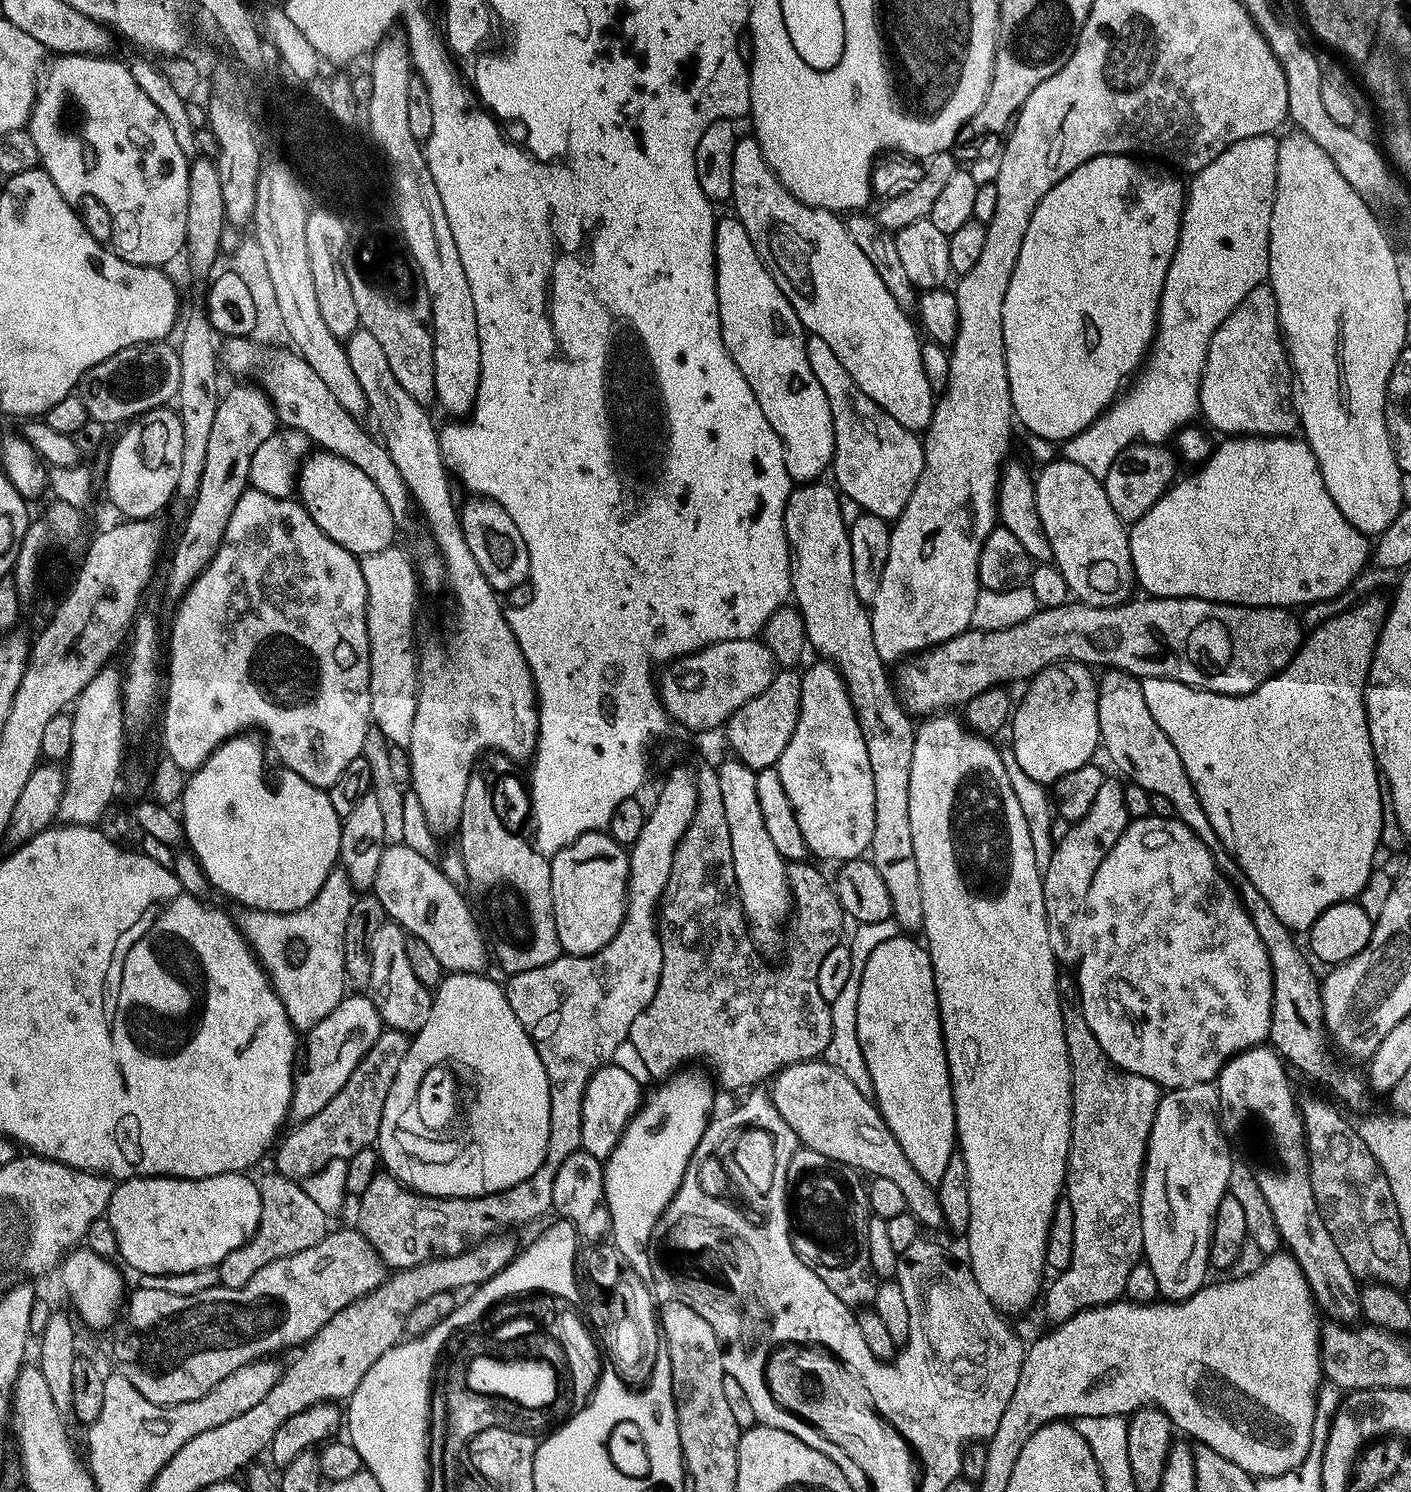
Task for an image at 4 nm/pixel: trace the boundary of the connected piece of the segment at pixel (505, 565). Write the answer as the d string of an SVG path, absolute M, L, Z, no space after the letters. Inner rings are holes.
M473 495L458 508L462 534L466 538L466 546L470 546L470 554L474 554L474 562L482 569L486 582L498 594L507 594L514 586L525 583L529 579L530 554L526 550L526 542L518 526L514 526L514 518L506 514L506 510L498 502L488 500L485 496Z

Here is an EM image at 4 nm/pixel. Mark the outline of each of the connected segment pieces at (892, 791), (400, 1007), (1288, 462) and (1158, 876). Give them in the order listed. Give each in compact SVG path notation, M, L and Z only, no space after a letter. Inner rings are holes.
M804 482L799 486L793 487L784 507L784 533L788 543L788 553L790 554L790 578L792 579L790 596L793 601L796 599L794 601L795 607L798 609L802 619L804 619L804 635L807 643L811 647L812 644L816 647L816 652L820 655L817 657L835 664L836 669L840 672L840 677L844 680L850 702L856 711L858 726L862 730L862 738L866 738L866 754L870 757L870 774L874 774L874 838L870 849L870 859L873 866L878 870L878 874L882 874L882 882L886 882L886 890L890 894L892 902L892 919L899 922L901 929L907 930L909 933L919 933L924 926L924 919L922 918L922 882L918 882L918 862L914 862L914 834L910 830L910 762L914 758L916 728L914 727L913 717L909 715L904 705L896 698L896 690L893 681L890 679L890 672L884 669L887 668L886 662L878 654L878 646L874 646L874 630L872 629L872 618L869 609L866 607L865 601L860 600L854 590L854 566L850 566L850 538L848 537L850 524L847 519L844 521L844 512L840 509L841 493L831 483L829 485L824 483Z
M383 922L368 940L368 988L381 1021L387 1027L414 1034L430 1018L432 992L410 971L406 958L405 931L395 922Z
M1247 434L1221 440L1193 476L1177 479L1164 497L1131 525L1128 545L1135 583L1139 587L1141 584L1149 597L1183 596L1242 607L1289 610L1349 591L1364 563L1369 563L1370 540L1350 526L1342 518L1342 510L1334 506L1307 442Z
M1147 816L1137 820L1129 819L1124 833L1114 842L1110 854L1102 858L1102 866L1090 882L1090 894L1086 898L1086 926L1084 927L1084 953L1076 972L1076 984L1080 987L1078 1003L1080 1012L1086 1018L1090 1030L1098 1038L1098 1044L1122 1070L1150 1078L1150 1082L1160 1085L1161 1089L1185 1088L1191 1084L1210 1084L1219 1077L1225 1062L1244 1052L1247 1048L1263 1045L1268 1040L1270 1018L1272 1017L1272 967L1266 954L1258 930L1240 901L1237 885L1225 876L1216 865L1213 849L1207 848L1181 820L1170 817Z

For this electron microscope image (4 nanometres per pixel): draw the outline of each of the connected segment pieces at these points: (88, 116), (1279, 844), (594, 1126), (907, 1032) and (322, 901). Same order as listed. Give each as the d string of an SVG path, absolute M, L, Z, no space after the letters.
M108 54L57 55L39 81L26 130L34 138L34 146L38 146L44 171L50 174L54 186L58 186L58 194L80 213L94 239L105 239L104 216L108 216L106 244L115 256L138 266L168 266L176 255L184 252L190 160L178 146L162 111L146 98L137 73L131 72L122 61L111 58Z
M1376 596L1363 600L1347 608L1341 616L1330 618L1311 629L1303 637L1303 643L1293 660L1268 681L1262 682L1252 693L1244 696L1224 696L1222 693L1206 692L1182 682L1171 681L1170 678L1146 677L1140 680L1142 694L1146 694L1146 706L1150 706L1150 714L1154 714L1154 722L1162 726L1166 738L1174 742L1174 750L1178 750L1178 758L1182 758L1186 774L1190 774L1190 782L1202 802L1202 810L1206 810L1206 818L1210 818L1210 826L1214 826L1214 834L1218 834L1221 845L1236 859L1243 879L1249 880L1254 890L1258 890L1258 894L1262 894L1262 898L1270 902L1270 910L1278 914L1278 918L1293 934L1307 933L1328 907L1344 901L1355 901L1374 871L1375 864L1372 863L1376 860L1376 848L1381 847L1380 831L1384 819L1378 782L1382 779L1382 773L1376 763L1374 746L1370 742L1368 715L1364 709L1364 687L1368 681L1370 662L1380 631L1388 616L1388 604Z
M615 1062L603 1064L586 1082L586 1090L582 1098L582 1138L580 1147L583 1151L594 1154L601 1162L608 1159L621 1134L632 1120L642 1103L641 1081L638 1081L622 1066Z
M901 934L892 940L882 942L878 950L866 958L866 970L862 970L860 979L860 989L858 990L858 1042L862 1046L862 1058L866 1058L866 1070L870 1070L870 1078L874 1082L874 1103L879 1108L886 1126L894 1134L898 1146L902 1146L902 1154L906 1154L906 1159L926 1183L933 1186L940 1183L942 1174L946 1171L946 1165L950 1158L957 1155L958 1141L956 1139L956 1111L954 1110L954 1098L952 1097L952 1076L948 1072L948 1059L944 1049L944 1035L940 1025L940 1007L936 997L936 987L934 986L934 970L932 969L932 959L928 956L928 949L923 943L915 944L907 935Z
M337 866L326 878L322 890L318 890L316 897L306 906L293 912L260 912L257 908L249 908L241 911L240 920L238 916L240 932L264 967L264 973L278 994L292 1027L301 1033L306 1034L318 1026L318 1022L322 1022L322 1018L326 1018L326 1014L330 1014L330 1010L345 998L344 939L348 936L348 919L352 916L352 896L354 889L350 878L343 868Z

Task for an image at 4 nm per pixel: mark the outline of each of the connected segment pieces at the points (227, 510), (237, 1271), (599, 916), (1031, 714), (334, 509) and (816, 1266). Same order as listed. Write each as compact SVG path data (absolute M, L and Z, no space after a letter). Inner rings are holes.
M246 382L239 384L242 385L232 387L216 406L203 478L189 503L190 510L172 552L164 582L164 594L170 606L179 603L205 566L212 561L225 536L226 525L230 522L238 498L247 491L254 450L258 450L258 446L262 446L262 442L266 442L266 438L278 430L276 411L263 389L254 384L248 386Z
M279 1174L259 1177L258 1198L261 1202L261 1214L258 1218L258 1230L238 1250L230 1250L226 1258L218 1265L218 1280L223 1287L241 1288L262 1270L262 1266L270 1266L270 1262L278 1262L278 1258L286 1258L290 1254L298 1254L302 1250L310 1250L330 1231L329 1213L323 1212L306 1194L303 1183L291 1180Z
M597 830L579 836L556 856L551 857L552 897L554 922L558 926L558 942L570 956L593 956L602 946L611 942L624 921L628 906L628 852L625 845L615 840L607 831Z
M1062 660L1059 664L1051 664L1049 668L1043 668L1038 675L1033 676L1028 688L1024 692L1024 697L1018 700L1018 703L1014 708L1014 715L1010 720L1010 732L1012 728L1012 746L1010 746L1010 752L1016 756L1019 766L1022 770L1034 779L1036 783L1043 786L1055 785L1058 778L1062 778L1062 774L1070 774L1070 770L1078 770L1078 766L1089 763L1093 759L1092 756L1101 747L1100 743L1100 727L1098 726L1098 698L1096 697L1096 690L1098 687L1097 677L1092 677L1093 669L1087 664L1080 664L1077 660Z
M323 450L313 451L300 466L298 500L310 518L318 522L318 530L322 530L326 538L334 538L338 546L350 550L358 558L393 547L395 540L392 539L398 526L394 514L390 514L390 506L386 506L386 498L382 498L378 486L374 486L358 466L346 462L346 458Z
M800 1146L793 1156L787 1157L786 1184L789 1189L796 1188L796 1193L790 1196L792 1203L790 1216L796 1221L791 1225L791 1237L793 1248L802 1262L826 1282L827 1288L834 1293L834 1298L838 1298L849 1308L859 1310L865 1306L872 1306L878 1285L876 1271L870 1266L868 1241L868 1222L873 1214L868 1207L868 1190L861 1173L842 1162L834 1162L826 1158L826 1154L818 1154L818 1150Z

